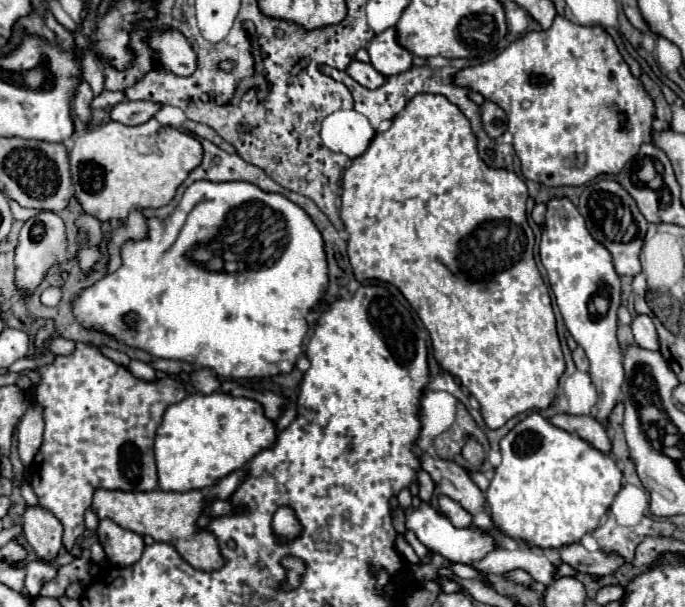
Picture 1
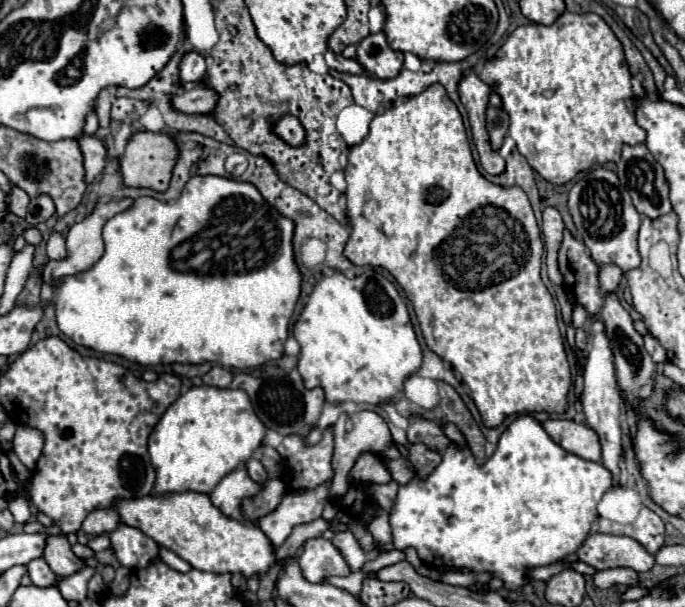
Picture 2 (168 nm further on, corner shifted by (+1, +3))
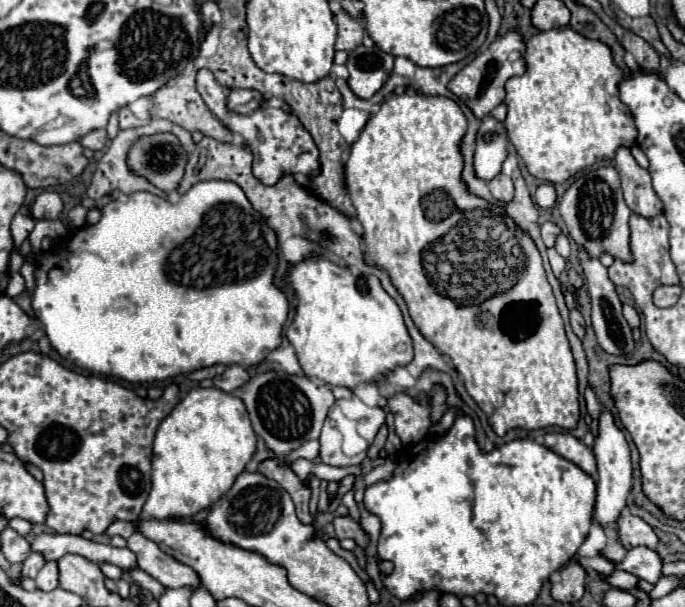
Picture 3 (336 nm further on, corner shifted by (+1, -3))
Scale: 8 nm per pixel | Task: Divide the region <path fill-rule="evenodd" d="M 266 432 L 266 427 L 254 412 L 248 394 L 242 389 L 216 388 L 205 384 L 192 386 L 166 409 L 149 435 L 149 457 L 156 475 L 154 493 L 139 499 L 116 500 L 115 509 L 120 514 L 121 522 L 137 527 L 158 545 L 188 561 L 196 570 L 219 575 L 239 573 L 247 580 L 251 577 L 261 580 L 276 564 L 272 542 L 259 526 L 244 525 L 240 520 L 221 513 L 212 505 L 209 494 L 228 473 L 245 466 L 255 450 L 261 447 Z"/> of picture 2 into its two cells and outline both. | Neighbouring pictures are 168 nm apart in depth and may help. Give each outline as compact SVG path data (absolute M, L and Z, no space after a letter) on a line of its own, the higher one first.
M205 384L192 386L166 409L149 435L149 457L156 475L153 492L167 495L193 491L209 495L223 477L245 466L255 450L261 447L266 432L266 427L254 412L248 394L242 389L216 388Z
M193 491L167 495L153 493L139 499L116 500L115 509L121 522L137 527L196 570L219 575L239 573L247 580L251 577L261 580L276 564L275 548L259 526L247 526L227 517L212 505L209 495Z

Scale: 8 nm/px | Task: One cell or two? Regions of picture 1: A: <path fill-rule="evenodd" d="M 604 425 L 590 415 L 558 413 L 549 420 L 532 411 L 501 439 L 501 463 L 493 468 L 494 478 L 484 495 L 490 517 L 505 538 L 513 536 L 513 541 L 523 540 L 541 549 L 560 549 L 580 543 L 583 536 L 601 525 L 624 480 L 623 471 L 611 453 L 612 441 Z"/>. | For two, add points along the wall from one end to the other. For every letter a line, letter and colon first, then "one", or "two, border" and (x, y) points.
A: two, border (549, 421), (571, 433), (576, 433), (598, 449), (610, 453)

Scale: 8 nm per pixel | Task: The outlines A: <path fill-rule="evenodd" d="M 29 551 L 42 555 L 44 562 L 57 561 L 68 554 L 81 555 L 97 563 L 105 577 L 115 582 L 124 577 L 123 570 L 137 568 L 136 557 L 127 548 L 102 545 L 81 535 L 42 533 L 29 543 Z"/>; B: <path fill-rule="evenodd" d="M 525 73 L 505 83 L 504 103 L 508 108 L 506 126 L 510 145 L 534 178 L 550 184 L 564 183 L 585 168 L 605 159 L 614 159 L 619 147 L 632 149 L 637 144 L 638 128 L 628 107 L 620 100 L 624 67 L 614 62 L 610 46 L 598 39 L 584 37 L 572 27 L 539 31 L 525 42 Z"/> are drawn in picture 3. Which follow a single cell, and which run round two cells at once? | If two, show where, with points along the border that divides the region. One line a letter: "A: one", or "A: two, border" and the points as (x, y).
A: two, border (97, 563), (101, 561), (110, 562), (123, 569)
B: one

